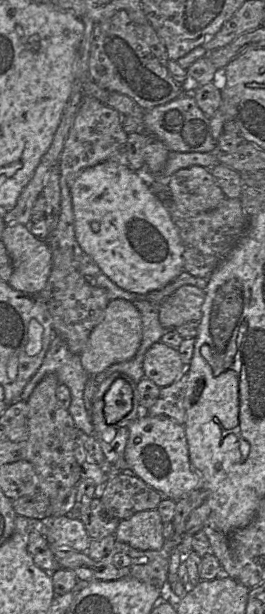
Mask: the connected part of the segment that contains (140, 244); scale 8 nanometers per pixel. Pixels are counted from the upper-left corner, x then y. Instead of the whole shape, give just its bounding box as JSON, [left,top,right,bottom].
[70,161,184,295]

